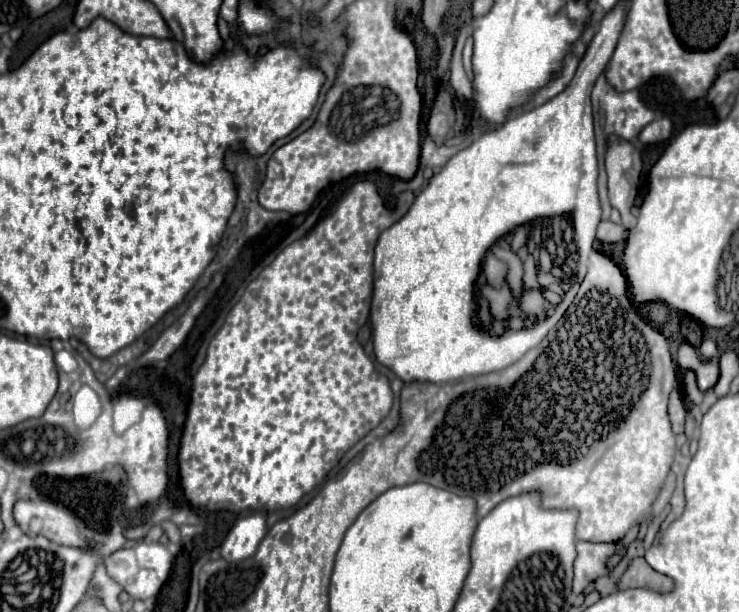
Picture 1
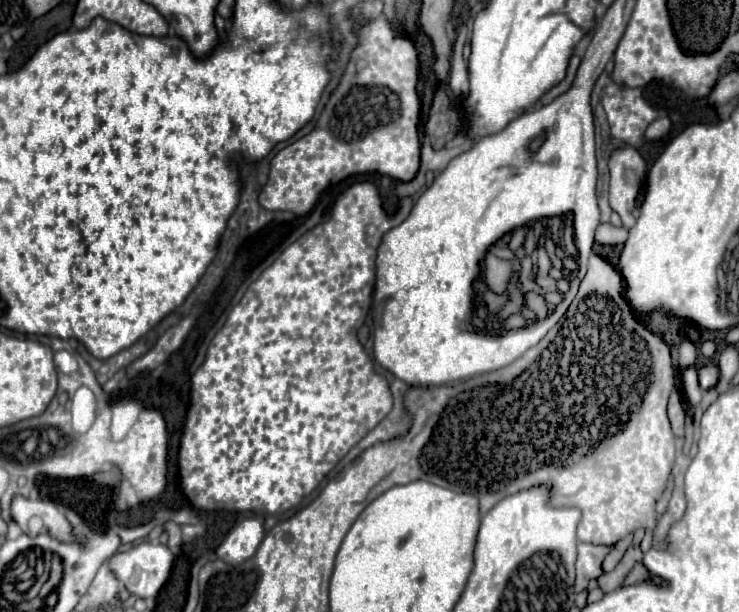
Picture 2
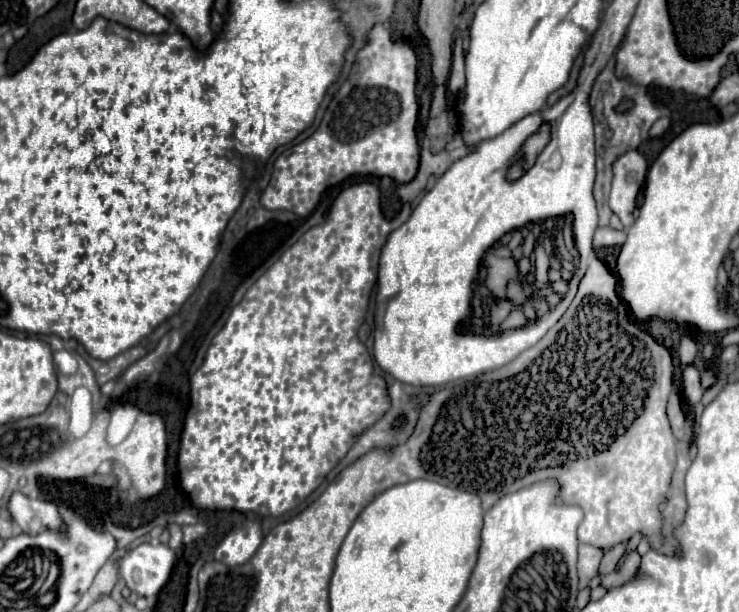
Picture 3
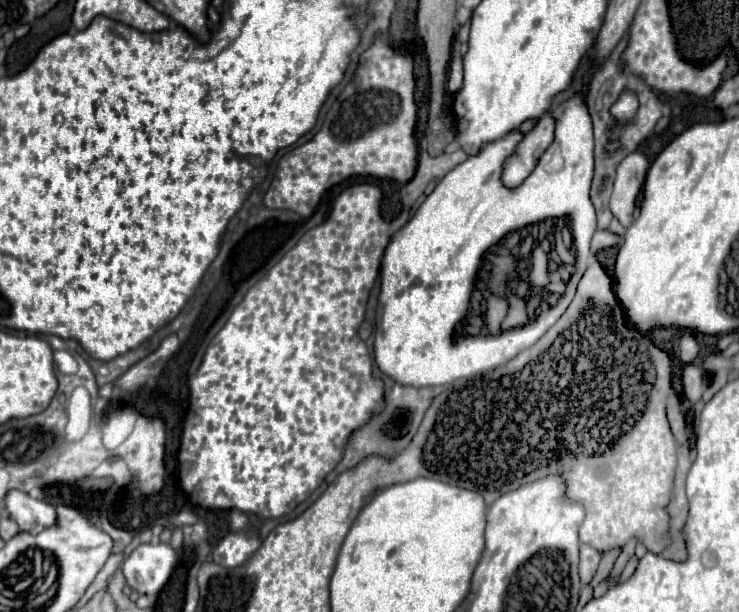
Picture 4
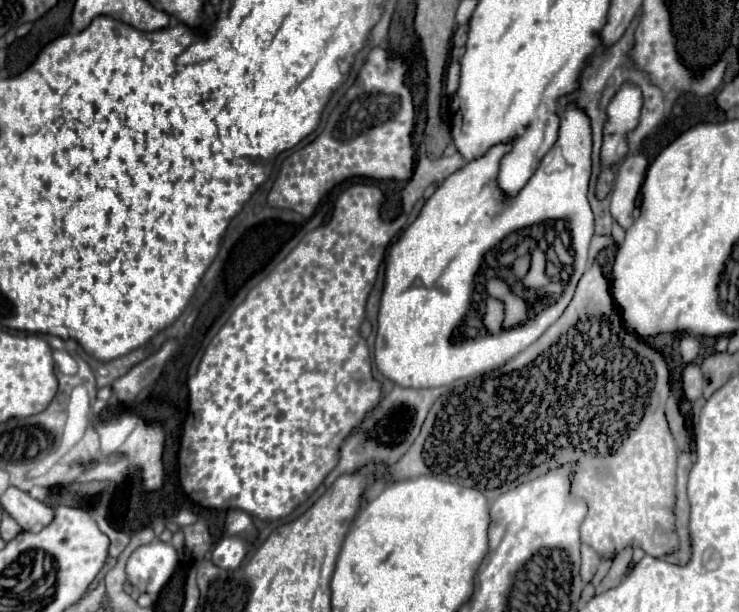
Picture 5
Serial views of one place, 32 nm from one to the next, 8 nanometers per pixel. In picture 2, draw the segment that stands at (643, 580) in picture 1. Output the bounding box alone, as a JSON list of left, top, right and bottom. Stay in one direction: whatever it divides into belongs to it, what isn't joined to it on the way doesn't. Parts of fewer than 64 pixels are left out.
[624,562,652,586]

